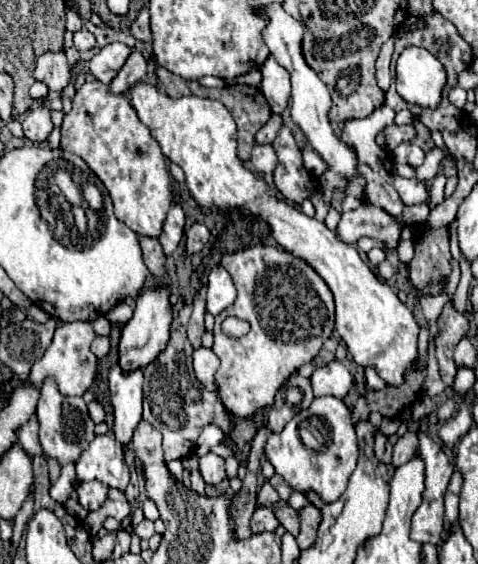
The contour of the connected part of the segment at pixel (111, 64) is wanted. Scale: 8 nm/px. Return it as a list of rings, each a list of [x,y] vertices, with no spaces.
[[[111,42],[103,46],[99,52],[95,52],[95,56],[89,60],[89,70],[99,82],[109,84],[117,76],[129,54],[131,54],[129,46],[121,42]]]

